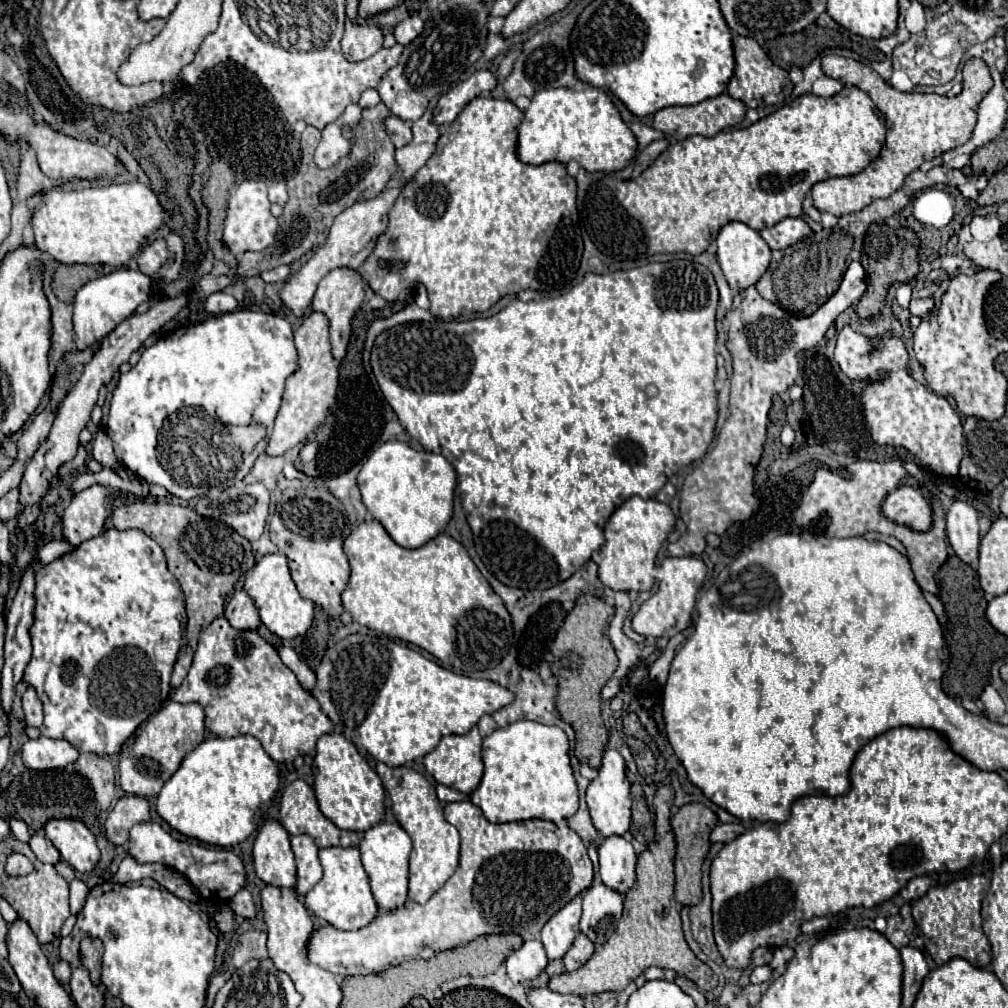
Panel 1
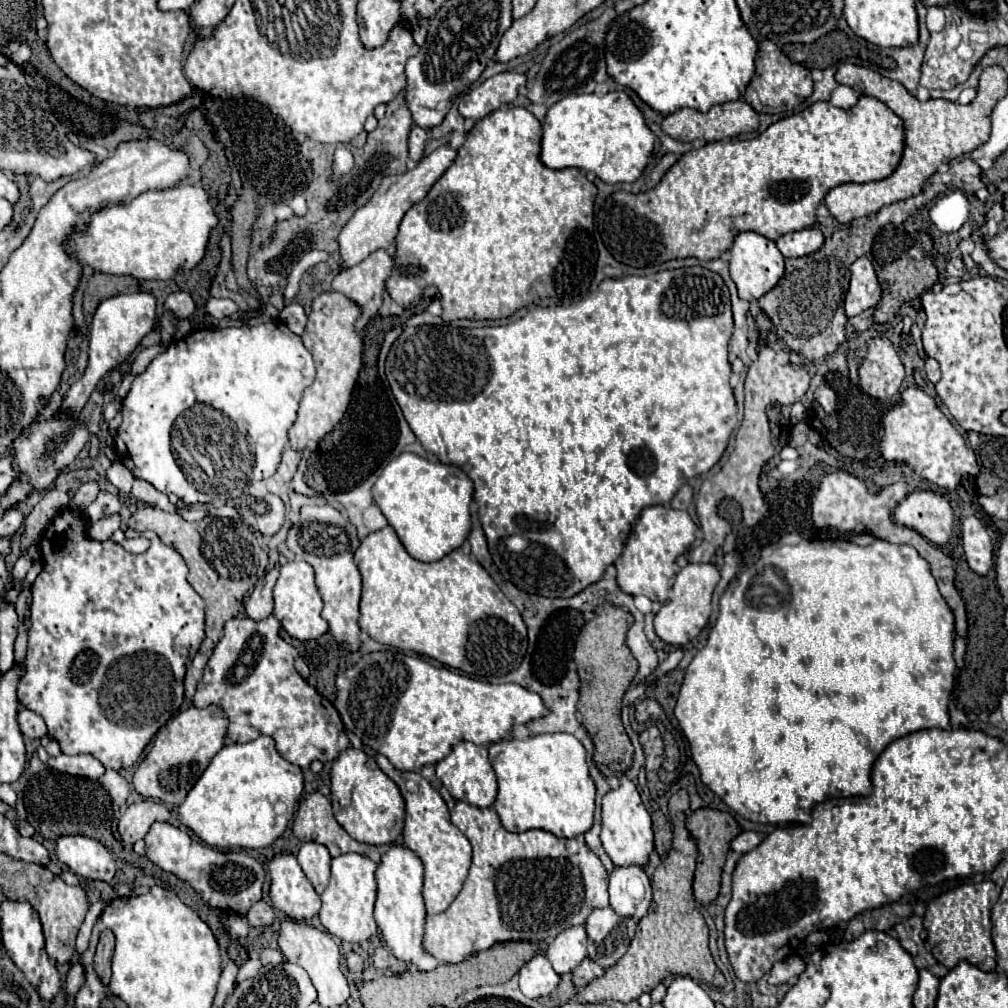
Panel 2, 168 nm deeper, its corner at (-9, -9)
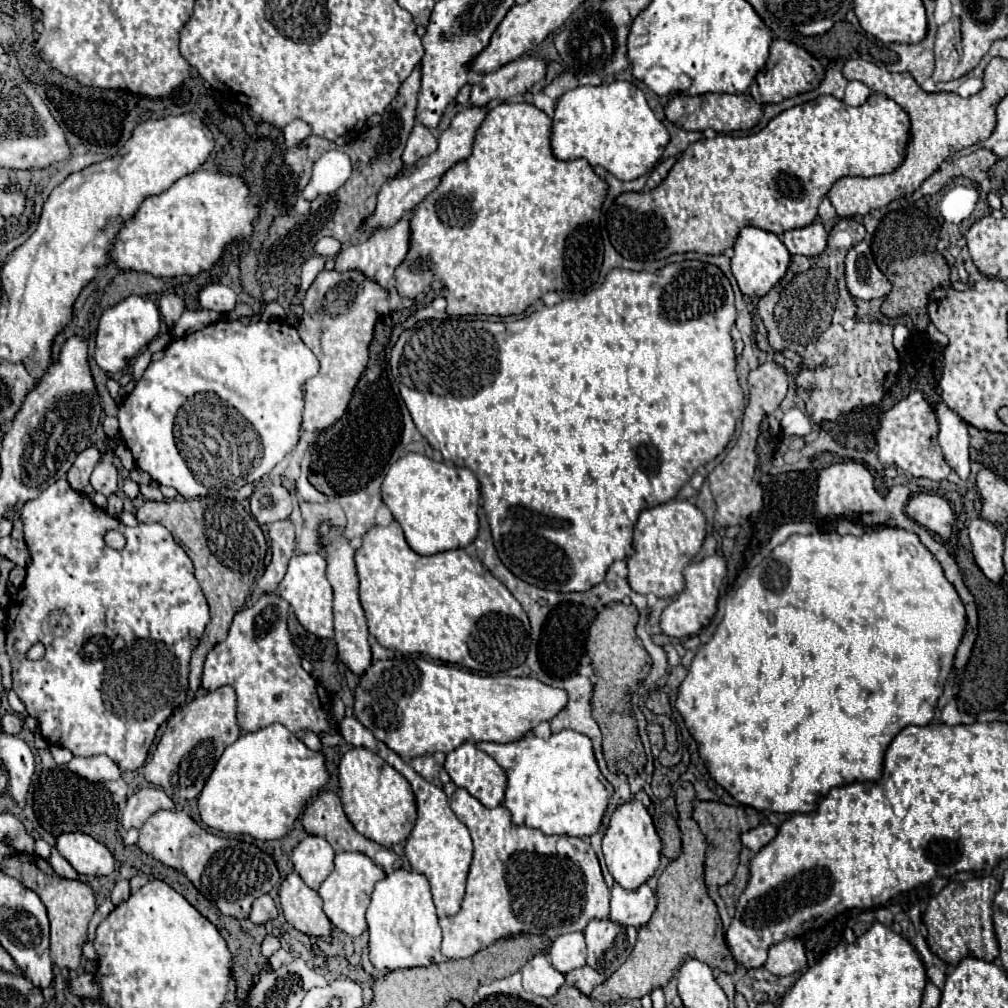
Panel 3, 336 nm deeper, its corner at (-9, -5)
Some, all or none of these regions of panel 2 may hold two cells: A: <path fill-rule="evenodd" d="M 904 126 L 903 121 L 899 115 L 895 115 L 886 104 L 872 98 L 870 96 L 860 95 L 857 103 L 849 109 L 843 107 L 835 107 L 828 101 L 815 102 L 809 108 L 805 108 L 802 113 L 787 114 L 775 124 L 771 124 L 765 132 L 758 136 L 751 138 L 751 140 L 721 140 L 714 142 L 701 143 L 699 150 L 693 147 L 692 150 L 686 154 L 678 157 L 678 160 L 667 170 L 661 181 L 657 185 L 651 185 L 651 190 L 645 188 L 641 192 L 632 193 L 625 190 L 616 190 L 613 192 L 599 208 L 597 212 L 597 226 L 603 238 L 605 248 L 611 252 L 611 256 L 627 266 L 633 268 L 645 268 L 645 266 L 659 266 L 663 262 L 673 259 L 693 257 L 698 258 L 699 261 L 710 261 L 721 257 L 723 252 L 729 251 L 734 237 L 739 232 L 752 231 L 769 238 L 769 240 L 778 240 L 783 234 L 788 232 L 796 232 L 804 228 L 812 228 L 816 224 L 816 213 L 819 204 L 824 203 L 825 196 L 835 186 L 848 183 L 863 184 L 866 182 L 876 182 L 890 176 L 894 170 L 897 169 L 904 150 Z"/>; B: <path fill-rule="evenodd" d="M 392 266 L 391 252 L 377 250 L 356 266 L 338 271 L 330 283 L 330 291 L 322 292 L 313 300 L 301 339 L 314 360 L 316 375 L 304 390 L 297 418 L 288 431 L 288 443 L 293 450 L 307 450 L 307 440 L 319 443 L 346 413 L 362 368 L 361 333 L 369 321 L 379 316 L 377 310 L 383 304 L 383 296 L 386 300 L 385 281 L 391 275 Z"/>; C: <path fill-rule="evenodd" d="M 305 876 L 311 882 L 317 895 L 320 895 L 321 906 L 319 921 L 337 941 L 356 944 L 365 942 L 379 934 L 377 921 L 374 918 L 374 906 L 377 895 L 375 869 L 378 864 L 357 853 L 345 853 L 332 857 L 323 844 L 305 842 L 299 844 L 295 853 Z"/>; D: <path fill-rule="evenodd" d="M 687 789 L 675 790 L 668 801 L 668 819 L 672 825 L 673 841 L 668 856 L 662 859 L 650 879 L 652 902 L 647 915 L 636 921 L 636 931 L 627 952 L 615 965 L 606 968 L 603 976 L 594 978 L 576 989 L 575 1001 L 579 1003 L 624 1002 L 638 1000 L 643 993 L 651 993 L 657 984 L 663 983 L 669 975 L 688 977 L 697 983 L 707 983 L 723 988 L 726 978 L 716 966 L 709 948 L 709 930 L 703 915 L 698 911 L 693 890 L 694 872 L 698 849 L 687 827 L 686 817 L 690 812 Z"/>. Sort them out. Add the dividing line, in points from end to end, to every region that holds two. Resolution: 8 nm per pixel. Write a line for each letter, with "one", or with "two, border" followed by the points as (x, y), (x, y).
A: one
B: two, border (330, 291), (340, 293), (360, 310), (360, 314), (353, 324), (354, 329), (360, 334)
C: two, border (332, 857), (329, 865), (329, 881), (320, 895)
D: one

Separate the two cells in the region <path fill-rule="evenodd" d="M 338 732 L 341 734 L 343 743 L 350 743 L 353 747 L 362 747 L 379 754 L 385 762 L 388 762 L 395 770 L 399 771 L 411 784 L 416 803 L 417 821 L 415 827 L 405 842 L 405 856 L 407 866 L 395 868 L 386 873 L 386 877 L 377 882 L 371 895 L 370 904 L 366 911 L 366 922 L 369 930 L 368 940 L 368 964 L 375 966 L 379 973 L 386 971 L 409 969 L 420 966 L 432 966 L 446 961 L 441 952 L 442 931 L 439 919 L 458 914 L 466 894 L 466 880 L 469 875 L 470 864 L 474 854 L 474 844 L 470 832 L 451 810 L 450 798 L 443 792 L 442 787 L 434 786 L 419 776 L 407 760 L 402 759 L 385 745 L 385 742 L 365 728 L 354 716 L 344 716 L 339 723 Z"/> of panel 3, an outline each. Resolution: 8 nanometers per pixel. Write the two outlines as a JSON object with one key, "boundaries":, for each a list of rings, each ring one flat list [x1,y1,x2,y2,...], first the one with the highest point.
{"boundaries":[[[344,716,337,729,343,743,350,743,353,747,367,748,379,754,411,784,417,803,417,821,409,839,405,842,407,866,414,872,423,874,429,881,438,919,458,914,466,894,466,880,474,854,474,844,467,826,458,820,451,810,450,798,443,792,442,787,434,786,419,776,409,766,407,760,388,748,385,742,378,740,369,728,365,728,359,720,356,720,356,717]],[[408,866,396,867,374,886,366,922,369,930,368,964,381,970,379,973,429,967,446,961,441,952,442,931,429,881]]]}

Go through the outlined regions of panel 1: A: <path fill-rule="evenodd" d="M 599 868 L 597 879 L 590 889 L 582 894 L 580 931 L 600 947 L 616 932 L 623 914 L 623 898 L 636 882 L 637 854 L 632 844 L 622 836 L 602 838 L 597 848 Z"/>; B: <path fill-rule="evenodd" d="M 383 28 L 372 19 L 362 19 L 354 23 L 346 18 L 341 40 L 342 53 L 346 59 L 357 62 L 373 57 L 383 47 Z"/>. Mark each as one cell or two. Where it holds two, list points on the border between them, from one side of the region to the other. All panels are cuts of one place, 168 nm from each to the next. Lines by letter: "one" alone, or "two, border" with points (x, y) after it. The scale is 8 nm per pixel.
A: two, border (597, 880), (603, 882), (623, 897)
B: one

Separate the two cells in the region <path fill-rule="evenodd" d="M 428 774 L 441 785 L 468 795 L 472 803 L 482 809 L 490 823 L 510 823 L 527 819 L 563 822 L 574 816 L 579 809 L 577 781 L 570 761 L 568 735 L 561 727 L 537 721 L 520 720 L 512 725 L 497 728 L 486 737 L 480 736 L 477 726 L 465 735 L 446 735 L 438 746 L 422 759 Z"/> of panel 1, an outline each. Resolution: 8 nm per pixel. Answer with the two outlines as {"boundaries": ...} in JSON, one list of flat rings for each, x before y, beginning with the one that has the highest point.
{"boundaries":[[[520,720,497,728,492,734,483,737,482,760,483,777,469,798,474,805,482,809,484,817,490,823,510,823,527,819,543,819,557,823,570,819,578,812,579,791,570,761,570,745,568,735,561,727]],[[474,726,465,735,446,735,440,738,438,746,433,751,425,755,425,758,422,759,423,765,438,784,441,783,441,785,470,796,480,785,484,773,482,743,483,737,480,736,477,726]]]}

